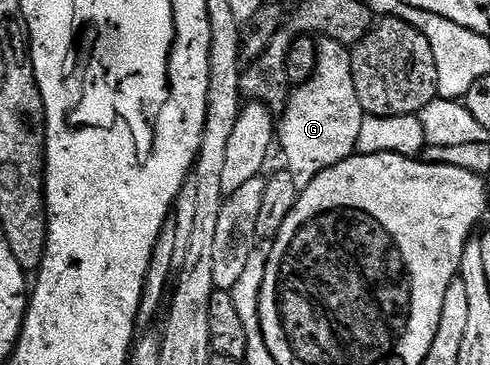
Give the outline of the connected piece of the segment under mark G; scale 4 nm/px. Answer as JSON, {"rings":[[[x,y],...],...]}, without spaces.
{"rings":[[[332,43],[330,47],[331,72],[316,72],[313,81],[315,92],[305,93],[303,100],[288,99],[277,124],[277,144],[283,147],[283,156],[287,159],[286,171],[293,174],[293,182],[301,190],[307,188],[317,174],[337,166],[337,162],[347,160],[356,153],[365,117],[353,83],[348,45]]]}

